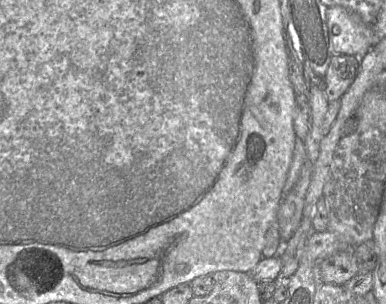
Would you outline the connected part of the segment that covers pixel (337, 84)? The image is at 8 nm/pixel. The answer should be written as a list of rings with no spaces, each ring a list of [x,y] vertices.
[[[334,54],[324,76],[325,94],[329,102],[339,100],[355,80],[360,69],[360,57]]]

